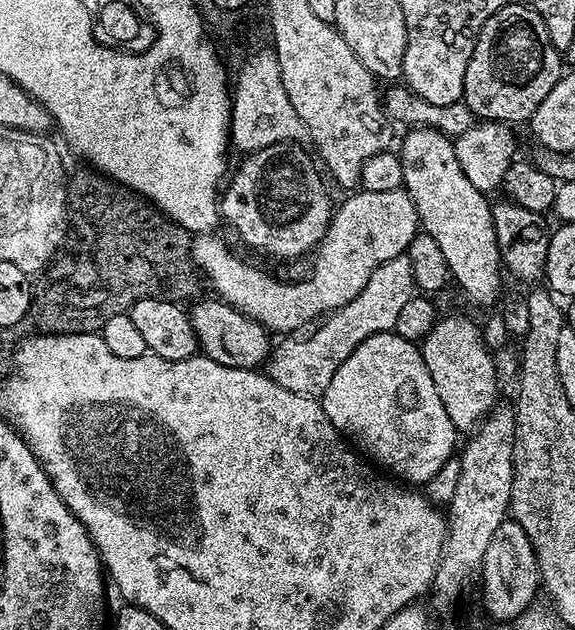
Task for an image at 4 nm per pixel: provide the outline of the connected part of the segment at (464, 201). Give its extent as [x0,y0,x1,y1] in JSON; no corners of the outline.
[399,127,503,305]

